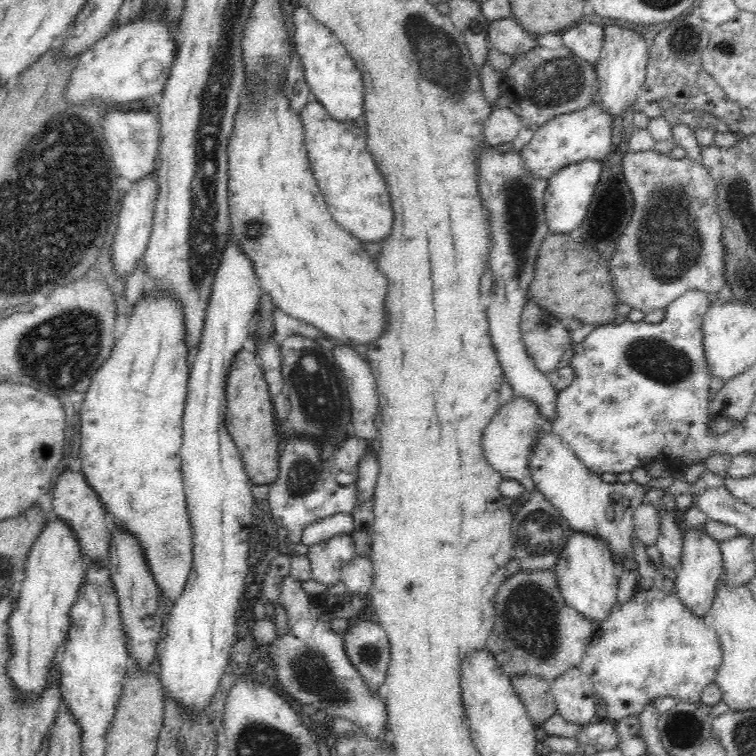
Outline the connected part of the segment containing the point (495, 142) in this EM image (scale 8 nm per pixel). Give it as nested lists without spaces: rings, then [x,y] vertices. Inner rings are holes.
[[[493,107],[491,115],[484,123],[483,142],[493,148],[505,142],[512,142],[521,127],[520,119],[514,111]]]

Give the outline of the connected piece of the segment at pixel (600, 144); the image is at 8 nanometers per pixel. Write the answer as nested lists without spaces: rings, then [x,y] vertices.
[[[600,103],[559,114],[534,130],[530,142],[518,150],[522,165],[538,179],[549,179],[557,170],[581,160],[603,160],[610,152],[612,115],[606,113]]]

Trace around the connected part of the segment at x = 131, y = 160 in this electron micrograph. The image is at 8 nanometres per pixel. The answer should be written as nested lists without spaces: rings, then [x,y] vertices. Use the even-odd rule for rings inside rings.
[[[115,107],[103,109],[104,134],[112,152],[112,164],[116,174],[134,184],[151,177],[158,168],[157,154],[160,142],[160,123],[155,112],[144,110],[116,110]]]

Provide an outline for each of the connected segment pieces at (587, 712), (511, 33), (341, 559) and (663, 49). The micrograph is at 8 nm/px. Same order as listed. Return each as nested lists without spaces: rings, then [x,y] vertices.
[[[578,667],[561,673],[549,686],[556,709],[566,721],[586,726],[596,716],[599,699],[594,684]]]
[[[512,17],[489,21],[486,33],[489,46],[509,56],[528,52],[530,48],[536,47],[538,40],[536,35],[528,33]]]
[[[351,533],[341,534],[312,545],[307,552],[312,580],[324,585],[334,586],[341,580],[342,567],[355,555],[354,540]]]
[[[697,6],[674,18],[668,28],[660,30],[654,44],[650,42],[649,45],[645,81],[637,92],[635,108],[649,118],[664,115],[670,106],[681,106],[684,110],[697,108],[726,120],[734,130],[741,108],[726,96],[725,90],[708,73],[702,71],[700,64],[700,54],[706,48],[708,38],[709,31],[705,29]]]

